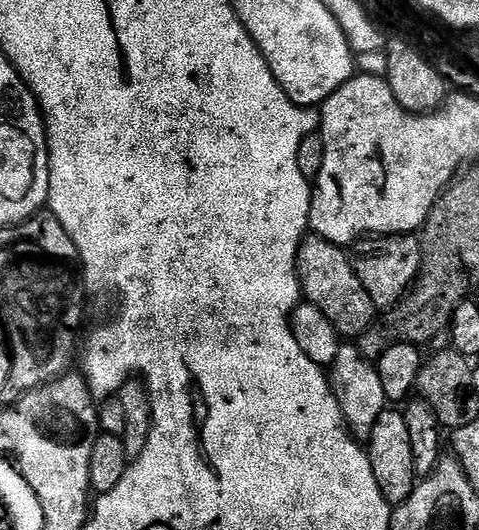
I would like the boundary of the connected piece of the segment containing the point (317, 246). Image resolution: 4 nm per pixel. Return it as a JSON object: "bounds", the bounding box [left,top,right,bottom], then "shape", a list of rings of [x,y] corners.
{"bounds":[295,232,377,336],"shape":[[[314,232],[308,233],[303,243],[299,245],[295,267],[302,297],[317,308],[321,308],[321,312],[329,316],[329,320],[337,327],[340,335],[358,336],[374,324],[377,308],[369,292],[365,292],[365,284],[357,280],[357,272],[344,247],[320,238]]]}

